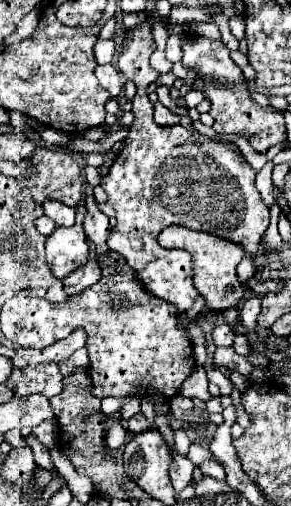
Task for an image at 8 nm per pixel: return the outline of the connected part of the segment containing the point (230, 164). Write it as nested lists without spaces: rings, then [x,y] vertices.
[[[146,19],[132,31],[132,37],[128,37],[126,33],[118,57],[118,69],[126,75],[128,81],[136,85],[136,95],[132,101],[134,123],[130,125],[130,133],[124,139],[124,147],[116,155],[110,173],[102,177],[102,189],[108,193],[108,205],[116,209],[116,227],[108,233],[108,249],[120,253],[126,259],[126,263],[134,269],[134,273],[152,295],[176,305],[178,309],[192,309],[192,303],[198,295],[192,283],[192,259],[188,259],[188,255],[182,255],[182,251],[168,251],[160,247],[158,233],[164,227],[178,223],[238,243],[248,257],[256,257],[260,237],[268,229],[268,207],[254,187],[256,173],[248,163],[242,161],[242,155],[238,151],[232,151],[228,145],[216,143],[214,139],[210,145],[210,137],[200,135],[196,130],[189,131],[180,124],[160,126],[154,123],[154,105],[150,103],[146,91],[148,85],[160,77],[160,73],[150,67],[150,55],[154,49],[156,43],[152,37],[152,21]]]

